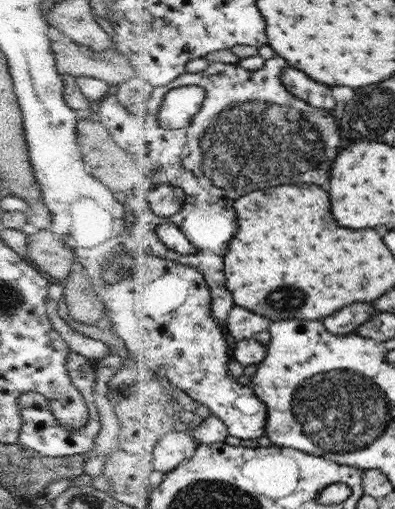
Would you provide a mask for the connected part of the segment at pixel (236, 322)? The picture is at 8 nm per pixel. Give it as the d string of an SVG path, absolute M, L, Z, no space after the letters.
M236 305L227 323L228 332L237 340L254 338L256 334L269 330L273 320L248 310L245 306Z

